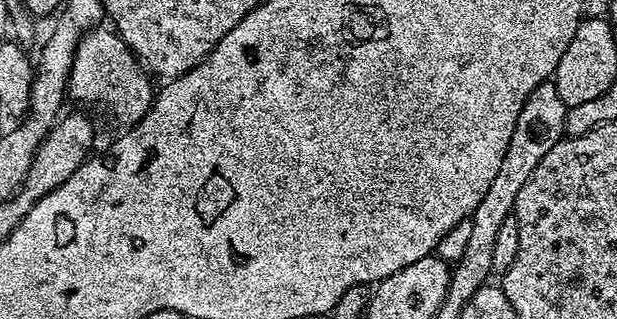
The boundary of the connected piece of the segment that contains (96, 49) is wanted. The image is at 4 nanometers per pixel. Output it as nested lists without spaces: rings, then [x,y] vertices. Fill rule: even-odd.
[[[100,25],[91,28],[80,39],[73,57],[71,74],[67,76],[67,89],[72,100],[75,98],[79,103],[108,107],[117,122],[123,123],[122,125],[134,125],[140,123],[145,113],[151,110],[151,82],[152,76],[135,58],[134,51],[127,46],[118,31],[110,26]]]

